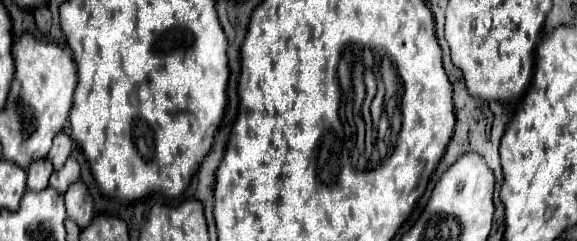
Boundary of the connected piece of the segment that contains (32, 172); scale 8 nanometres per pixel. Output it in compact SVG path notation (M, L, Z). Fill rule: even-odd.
M37 159L27 169L27 189L41 191L49 183L49 177L53 173L53 165L47 159Z

